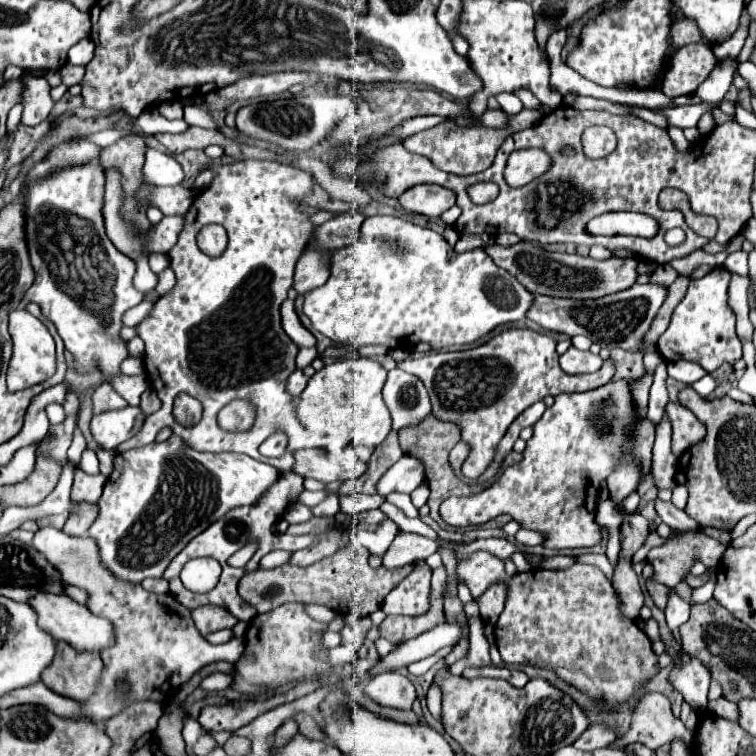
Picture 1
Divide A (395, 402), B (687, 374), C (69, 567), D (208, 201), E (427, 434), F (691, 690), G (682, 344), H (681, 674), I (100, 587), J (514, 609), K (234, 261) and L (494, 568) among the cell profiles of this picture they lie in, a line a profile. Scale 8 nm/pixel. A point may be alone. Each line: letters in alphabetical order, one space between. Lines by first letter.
A
B
C I
D K
E
F H
G
J L

